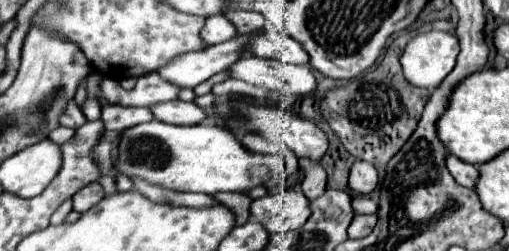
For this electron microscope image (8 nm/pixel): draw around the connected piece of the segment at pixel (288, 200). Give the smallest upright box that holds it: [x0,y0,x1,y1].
[252,191,310,233]

